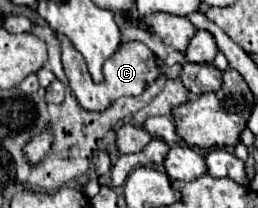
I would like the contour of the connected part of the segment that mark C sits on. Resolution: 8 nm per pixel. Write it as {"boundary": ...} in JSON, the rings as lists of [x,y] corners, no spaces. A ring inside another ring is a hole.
{"boundary":[[[59,37],[61,41],[61,59],[63,59],[63,69],[65,75],[69,79],[69,87],[73,91],[73,95],[77,97],[79,105],[87,111],[105,111],[107,107],[111,107],[119,97],[137,97],[145,91],[145,87],[149,83],[153,83],[155,79],[159,79],[161,75],[165,79],[179,79],[181,73],[181,65],[157,65],[157,55],[151,53],[143,43],[137,41],[127,41],[119,47],[119,53],[115,53],[113,57],[107,59],[103,73],[105,73],[105,81],[103,85],[95,85],[95,81],[91,81],[91,75],[87,73],[87,65],[83,63],[83,57],[79,57],[79,51],[67,41],[67,37]]]}

